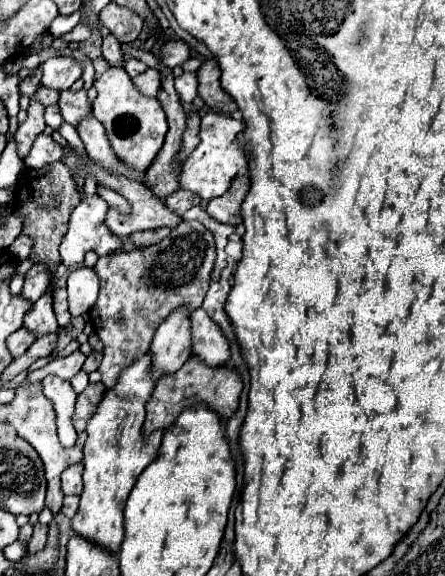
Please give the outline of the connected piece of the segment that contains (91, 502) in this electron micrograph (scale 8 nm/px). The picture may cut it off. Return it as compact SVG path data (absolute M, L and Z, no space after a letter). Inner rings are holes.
M147 351L145 355L137 357L129 367L125 367L119 375L119 381L113 389L105 391L97 411L87 423L87 441L83 447L83 493L79 511L71 521L71 529L77 535L83 535L109 551L119 551L123 541L123 507L125 501L141 475L141 471L153 461L157 455L163 429L153 431L151 435L143 433L145 423L145 403L149 401L155 379L153 379L153 353Z

